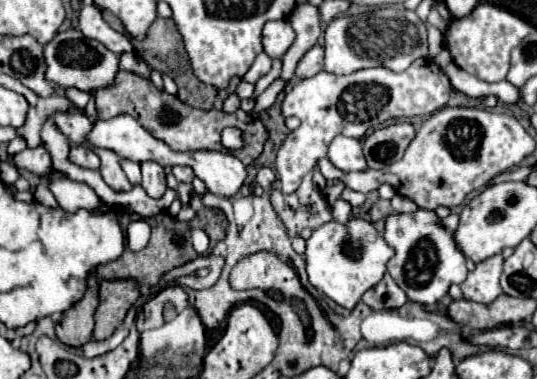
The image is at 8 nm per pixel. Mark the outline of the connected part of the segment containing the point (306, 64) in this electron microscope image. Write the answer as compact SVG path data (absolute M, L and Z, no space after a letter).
M315 44L315 46L301 58L295 76L297 76L299 80L305 80L305 78L315 76L315 74L321 72L321 70L323 70L323 46Z

